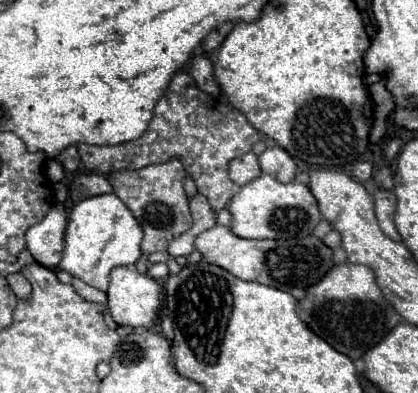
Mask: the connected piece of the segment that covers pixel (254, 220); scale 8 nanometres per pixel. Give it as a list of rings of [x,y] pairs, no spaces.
[[[262,173],[250,183],[242,185],[228,203],[232,213],[232,233],[244,239],[292,239],[308,237],[320,221],[318,205],[310,189],[302,183],[280,183],[272,175]]]

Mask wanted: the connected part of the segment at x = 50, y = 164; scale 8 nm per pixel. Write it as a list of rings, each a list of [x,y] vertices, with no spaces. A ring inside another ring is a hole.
[[[56,159],[47,160],[46,171],[49,179],[54,183],[61,181],[65,176],[64,168]]]

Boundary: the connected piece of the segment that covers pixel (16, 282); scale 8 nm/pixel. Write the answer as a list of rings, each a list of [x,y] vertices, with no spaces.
[[[12,273],[6,279],[8,279],[8,285],[12,287],[12,291],[16,293],[18,299],[26,299],[30,295],[30,283],[22,277],[22,273]]]

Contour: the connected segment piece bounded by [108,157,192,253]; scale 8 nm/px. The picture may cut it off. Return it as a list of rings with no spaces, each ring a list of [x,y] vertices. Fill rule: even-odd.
[[[172,157],[164,165],[152,165],[138,171],[114,171],[108,175],[114,193],[126,203],[126,207],[132,211],[132,215],[138,219],[138,223],[144,229],[144,241],[142,241],[144,253],[166,251],[172,239],[182,235],[192,225],[188,195],[182,187],[184,177],[186,171],[178,157]]]

